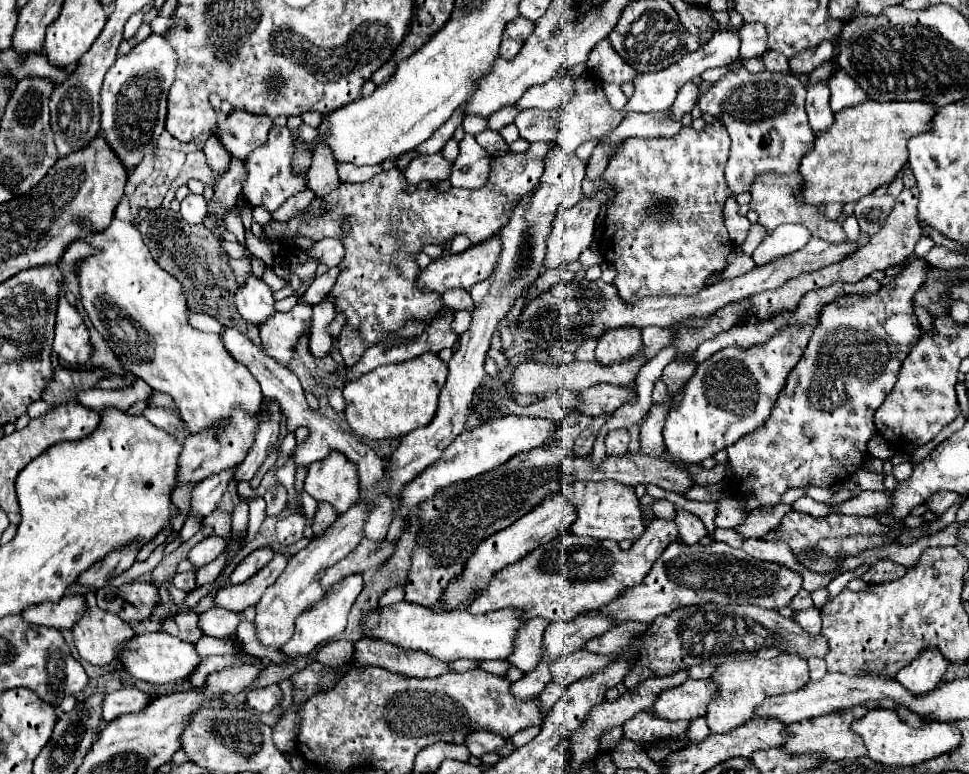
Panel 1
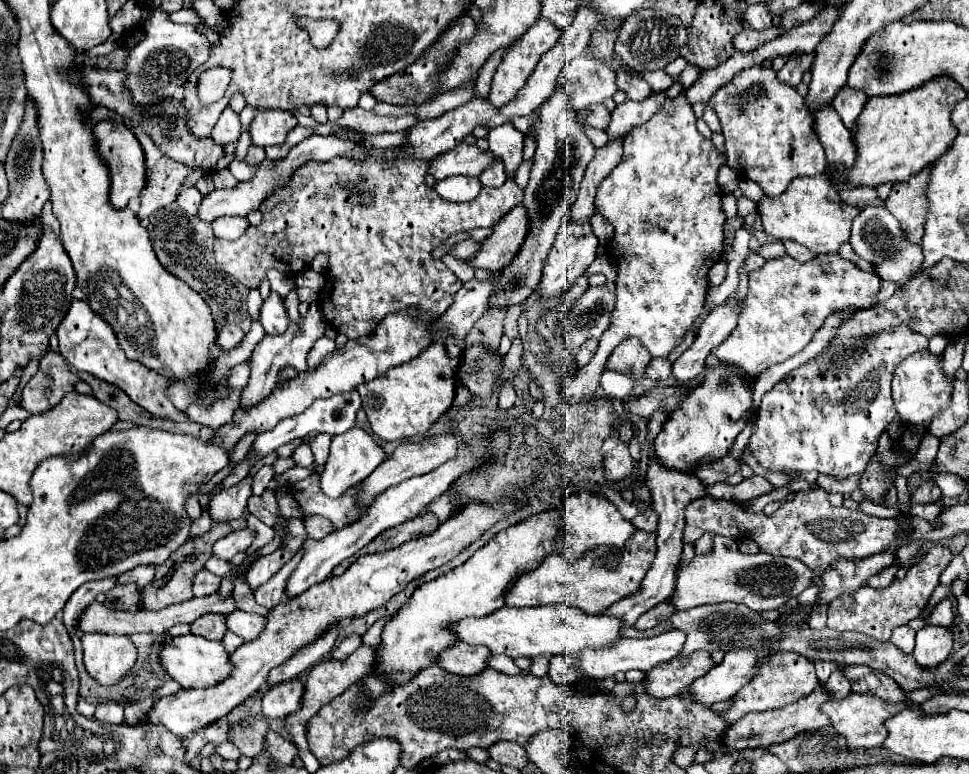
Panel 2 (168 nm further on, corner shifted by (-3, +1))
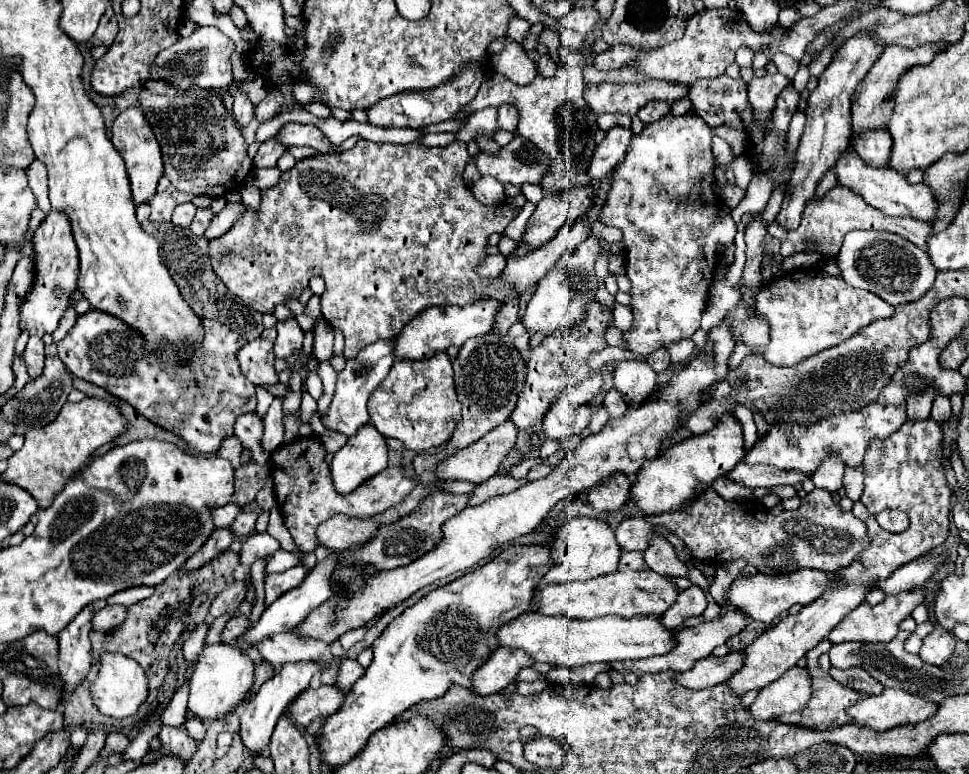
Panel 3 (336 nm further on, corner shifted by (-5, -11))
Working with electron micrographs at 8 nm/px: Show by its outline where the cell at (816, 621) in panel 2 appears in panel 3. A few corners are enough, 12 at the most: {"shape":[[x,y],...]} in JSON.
{"shape":[[819,642],[807,654],[811,698],[779,722],[815,730],[849,724],[847,708],[865,692],[841,686],[819,666],[831,648]]}

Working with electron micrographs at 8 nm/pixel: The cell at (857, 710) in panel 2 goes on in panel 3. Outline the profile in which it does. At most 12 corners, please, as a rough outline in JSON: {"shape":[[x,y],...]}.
{"shape":[[885,688],[849,714],[857,726],[889,730],[923,722],[939,704]]}

